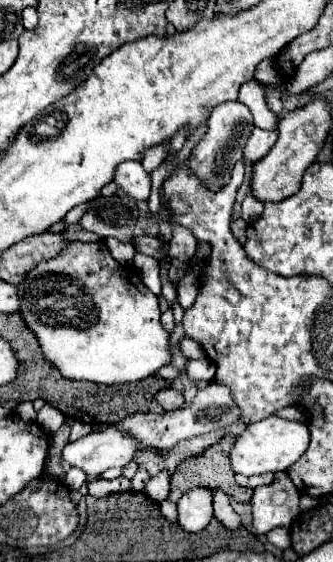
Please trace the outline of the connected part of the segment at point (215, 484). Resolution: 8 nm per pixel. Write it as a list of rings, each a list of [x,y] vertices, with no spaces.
[[[227,434],[223,436],[217,444],[213,444],[211,448],[207,448],[203,454],[199,456],[193,456],[193,458],[187,458],[185,462],[179,464],[179,468],[175,470],[175,474],[171,476],[171,490],[169,492],[169,500],[171,502],[177,502],[181,498],[181,494],[193,486],[207,486],[207,488],[217,488],[217,490],[223,490],[229,498],[237,500],[237,502],[249,502],[251,496],[253,496],[253,490],[247,490],[247,488],[241,488],[237,482],[235,482],[235,474],[229,464],[229,450],[231,446],[235,444],[235,436]]]

